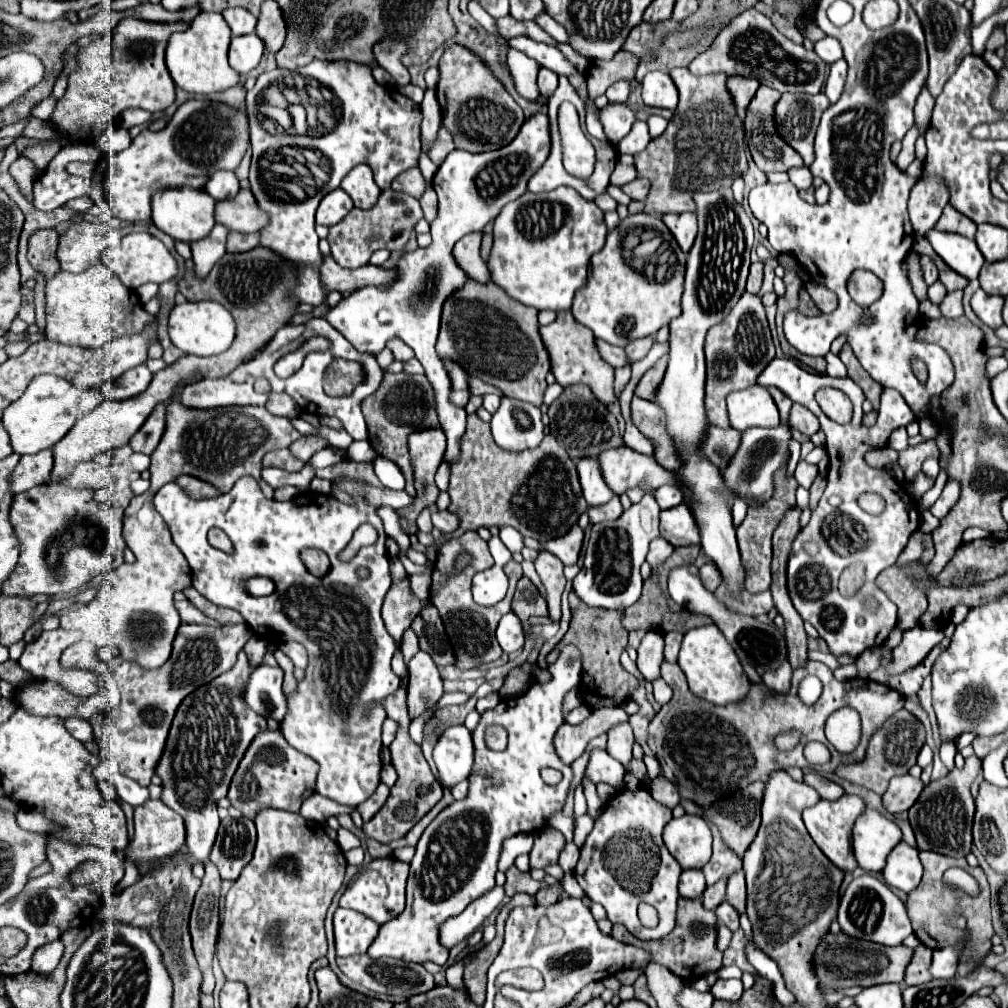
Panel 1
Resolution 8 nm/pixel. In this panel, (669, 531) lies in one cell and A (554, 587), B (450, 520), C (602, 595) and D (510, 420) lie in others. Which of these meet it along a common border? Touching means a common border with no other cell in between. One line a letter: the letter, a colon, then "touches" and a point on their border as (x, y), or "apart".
A: apart
B: apart
C: touches (658, 523)
D: apart

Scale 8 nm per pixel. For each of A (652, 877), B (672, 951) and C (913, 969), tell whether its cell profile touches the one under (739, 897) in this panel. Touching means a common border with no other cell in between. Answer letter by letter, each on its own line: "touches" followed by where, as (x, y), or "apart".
A: apart
B: apart
C: apart

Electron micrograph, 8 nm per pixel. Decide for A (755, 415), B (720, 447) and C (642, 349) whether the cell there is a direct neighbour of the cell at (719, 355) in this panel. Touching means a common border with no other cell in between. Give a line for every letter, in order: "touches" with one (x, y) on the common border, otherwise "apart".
A: touches (726, 401)
B: touches (719, 427)
C: apart

